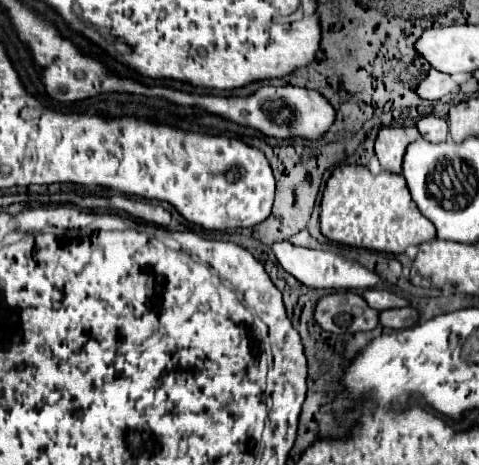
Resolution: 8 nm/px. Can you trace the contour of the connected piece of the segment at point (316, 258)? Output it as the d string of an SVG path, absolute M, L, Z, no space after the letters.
M275 242L273 252L279 260L279 264L285 268L285 272L289 272L291 276L295 276L301 284L311 286L311 288L325 288L325 290L371 290L377 286L379 276L375 272L369 272L367 268L363 268L361 264L347 260L339 254L333 252L323 252L323 250L309 250L309 248L301 248L301 246L293 246L291 242Z

